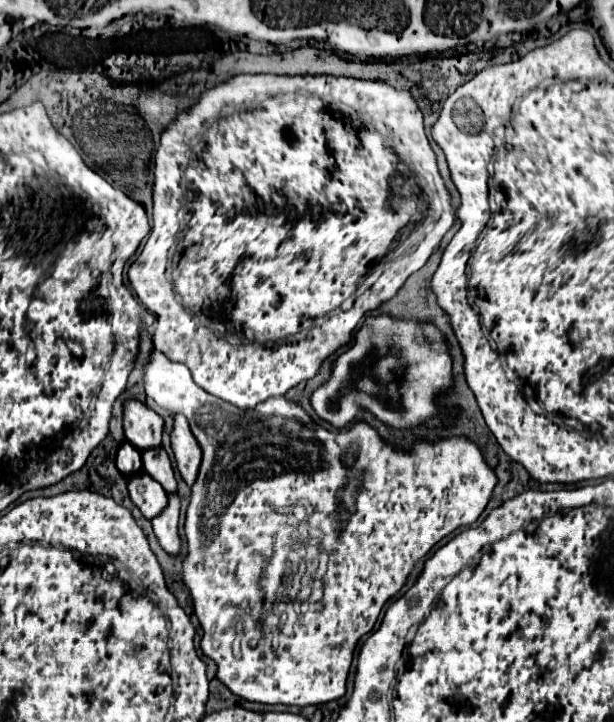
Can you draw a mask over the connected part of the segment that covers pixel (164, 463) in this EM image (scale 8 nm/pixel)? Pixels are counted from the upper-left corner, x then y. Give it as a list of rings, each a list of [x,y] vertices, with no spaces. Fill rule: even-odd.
[[[162,447],[144,451],[142,467],[146,473],[150,473],[150,477],[154,477],[166,489],[166,493],[176,493],[176,477],[174,477],[170,459]]]

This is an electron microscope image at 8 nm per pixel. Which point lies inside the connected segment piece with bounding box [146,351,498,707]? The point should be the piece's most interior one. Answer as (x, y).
(380, 511)

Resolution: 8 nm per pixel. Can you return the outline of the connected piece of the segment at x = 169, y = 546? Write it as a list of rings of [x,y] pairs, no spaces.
[[[178,495],[168,497],[168,507],[152,519],[154,533],[162,545],[162,549],[170,555],[178,555],[182,549],[182,539],[178,535],[178,511],[180,511],[180,499]]]

